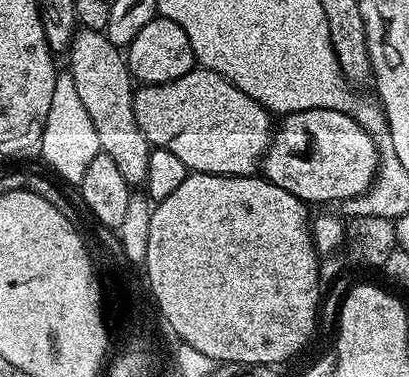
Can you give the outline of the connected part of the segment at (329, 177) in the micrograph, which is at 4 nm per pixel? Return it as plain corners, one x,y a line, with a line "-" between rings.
319,108
287,112
277,121
270,149
262,158
260,172
265,179
288,190
288,194
296,194
296,198
306,201
307,205
330,206
333,200
335,202
355,200
369,192
374,177
378,175
378,148
374,144
374,137
367,134
346,112

